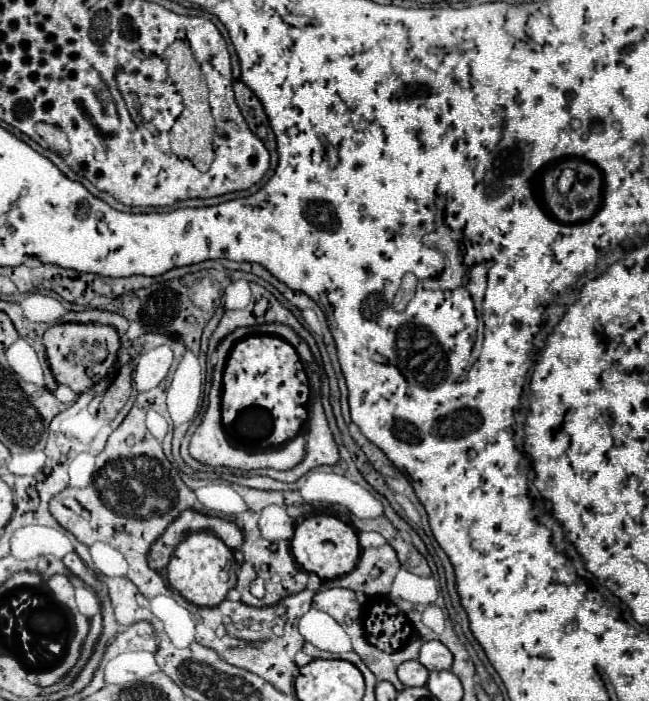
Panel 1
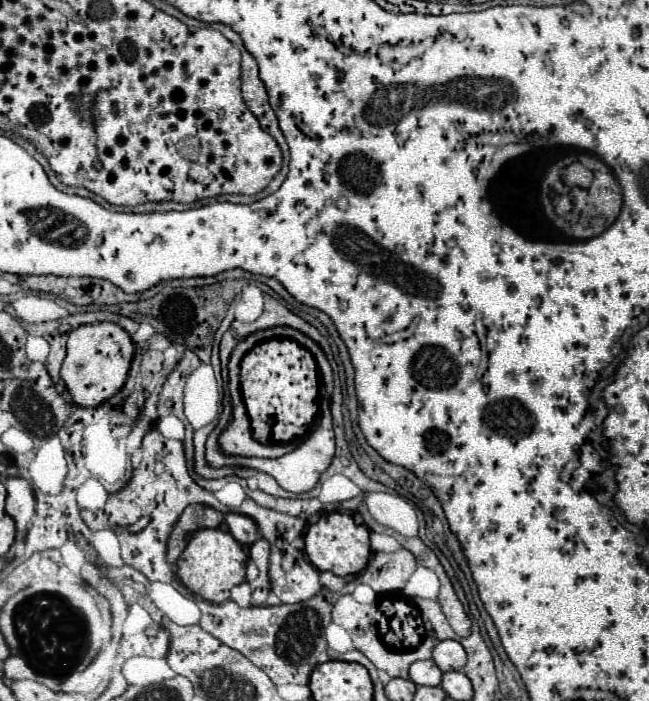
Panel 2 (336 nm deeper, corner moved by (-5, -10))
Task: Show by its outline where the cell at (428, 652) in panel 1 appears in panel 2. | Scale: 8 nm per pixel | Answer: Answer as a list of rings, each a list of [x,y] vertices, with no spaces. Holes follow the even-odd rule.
[[[442,640],[440,644],[436,644],[432,660],[442,672],[462,670],[466,666],[466,652],[458,640]]]

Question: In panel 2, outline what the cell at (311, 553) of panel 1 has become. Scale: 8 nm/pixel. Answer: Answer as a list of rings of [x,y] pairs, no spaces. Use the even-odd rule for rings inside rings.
[[[328,512],[320,514],[318,522],[310,524],[306,534],[306,556],[308,560],[320,570],[320,572],[332,572],[336,576],[354,576],[360,574],[370,558],[370,542],[368,542],[368,528],[366,526],[356,526],[354,520],[348,514],[342,512]]]

